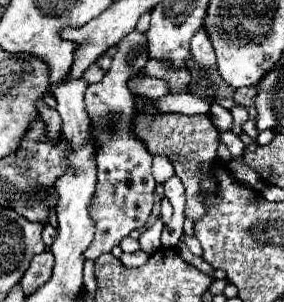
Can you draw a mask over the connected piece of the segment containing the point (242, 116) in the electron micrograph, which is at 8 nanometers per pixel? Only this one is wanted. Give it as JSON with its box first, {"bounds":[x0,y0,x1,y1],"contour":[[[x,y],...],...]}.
{"bounds":[230,106,248,134],"contour":[[[234,106],[230,112],[234,116],[234,134],[240,134],[242,132],[242,124],[248,120],[248,112],[242,106]]]}

